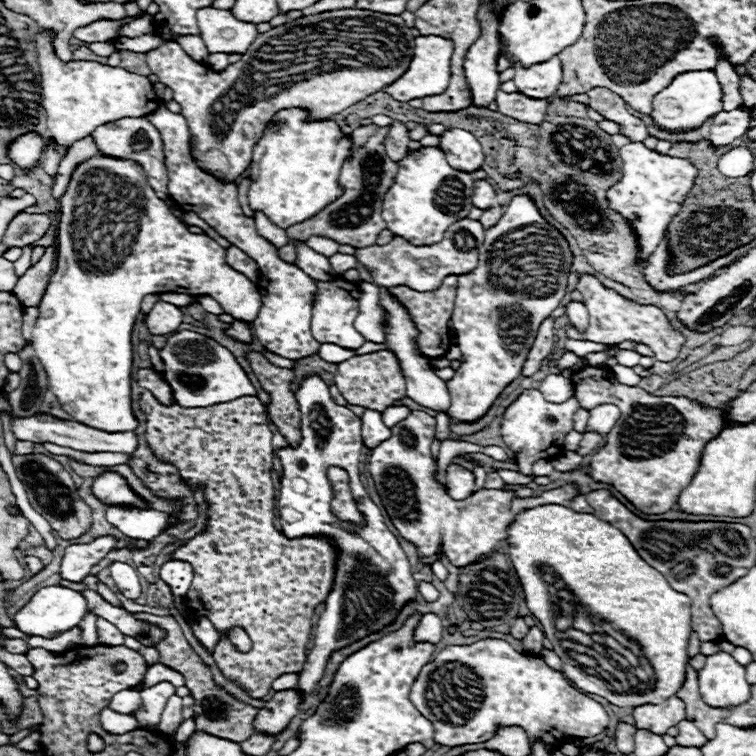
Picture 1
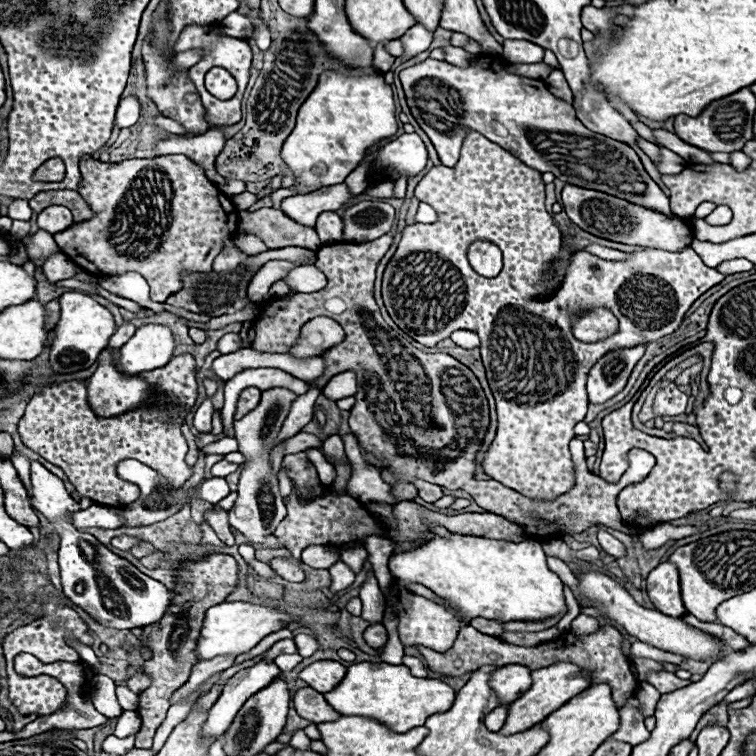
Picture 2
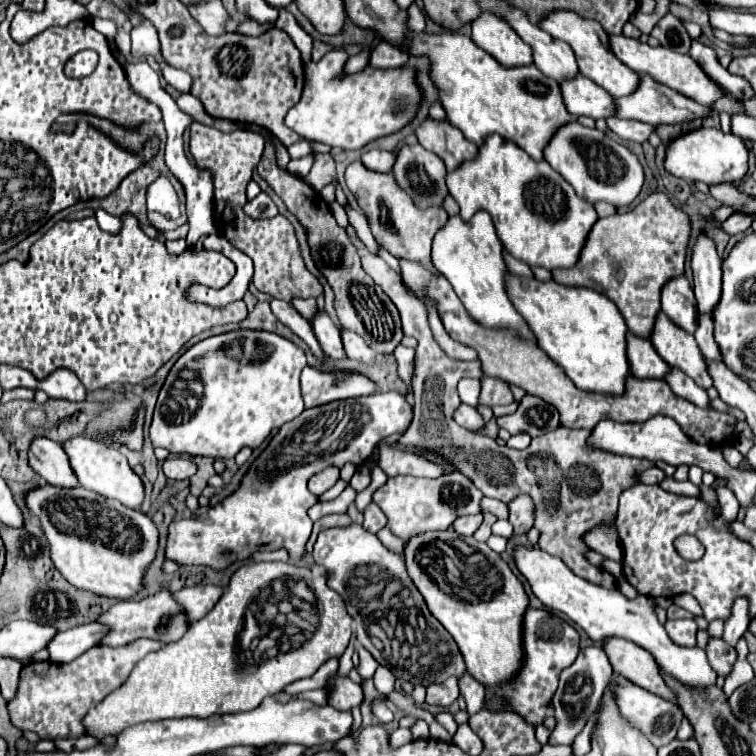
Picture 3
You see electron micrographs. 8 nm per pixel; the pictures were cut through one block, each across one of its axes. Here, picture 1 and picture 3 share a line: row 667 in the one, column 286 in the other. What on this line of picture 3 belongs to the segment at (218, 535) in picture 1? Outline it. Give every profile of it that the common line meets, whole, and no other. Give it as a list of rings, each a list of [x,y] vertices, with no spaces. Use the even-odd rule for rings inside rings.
[[[204,124],[194,126],[194,150],[190,150],[190,154],[200,170],[212,172],[214,214],[218,220],[216,226],[218,230],[222,228],[222,236],[226,236],[228,242],[232,242],[238,250],[242,250],[254,260],[254,278],[252,278],[254,286],[260,292],[286,302],[292,302],[294,298],[318,298],[324,294],[322,284],[306,268],[290,220],[278,214],[264,222],[262,219],[246,216],[242,210],[244,204],[248,202],[246,184],[252,178],[252,170],[258,164],[262,150],[264,150],[264,138],[252,130],[220,132]]]

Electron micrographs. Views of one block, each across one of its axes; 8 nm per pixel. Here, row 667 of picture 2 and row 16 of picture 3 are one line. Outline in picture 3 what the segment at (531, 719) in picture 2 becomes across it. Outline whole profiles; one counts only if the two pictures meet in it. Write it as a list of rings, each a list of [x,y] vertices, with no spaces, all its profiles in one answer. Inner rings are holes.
[[[558,10],[558,12],[548,14],[540,22],[540,28],[544,32],[548,32],[552,38],[558,38],[558,40],[570,44],[572,50],[576,52],[576,60],[578,60],[580,74],[586,76],[586,78],[590,78],[598,86],[602,86],[614,98],[628,96],[630,92],[634,92],[634,88],[638,88],[638,74],[634,70],[630,70],[626,64],[622,64],[614,56],[614,52],[610,50],[610,36],[606,34],[606,30],[596,20],[584,20],[578,14],[574,14],[574,12]]]

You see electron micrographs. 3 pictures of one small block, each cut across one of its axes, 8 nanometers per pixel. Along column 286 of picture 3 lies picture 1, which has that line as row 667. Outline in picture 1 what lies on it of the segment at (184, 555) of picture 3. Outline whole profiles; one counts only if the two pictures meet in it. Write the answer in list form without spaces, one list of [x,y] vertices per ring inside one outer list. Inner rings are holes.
[[[486,638],[470,646],[448,646],[434,654],[434,658],[420,670],[418,678],[412,684],[410,700],[418,712],[428,718],[434,726],[434,742],[442,746],[462,746],[478,744],[496,732],[496,726],[522,726],[528,730],[530,742],[536,738],[548,748],[556,750],[568,736],[590,738],[602,734],[608,726],[608,714],[596,700],[582,694],[578,688],[568,684],[566,676],[560,670],[550,668],[538,656],[518,654],[506,640]]]

